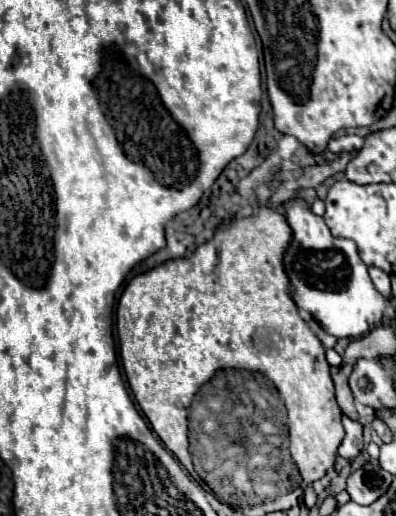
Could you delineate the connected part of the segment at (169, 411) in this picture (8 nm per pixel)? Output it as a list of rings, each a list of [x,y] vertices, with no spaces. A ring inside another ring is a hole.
[[[261,207],[255,217],[225,223],[223,231],[201,245],[191,259],[173,259],[133,277],[125,295],[121,295],[117,305],[117,335],[129,387],[153,431],[191,475],[195,475],[195,469],[187,449],[187,407],[197,389],[215,377],[219,369],[247,369],[271,379],[287,409],[289,451],[301,473],[300,488],[305,489],[311,481],[321,479],[327,469],[335,465],[337,447],[345,437],[341,409],[335,401],[325,351],[307,323],[299,317],[291,295],[287,295],[287,275],[281,257],[289,241],[291,227],[283,221],[283,215],[269,207]]]

